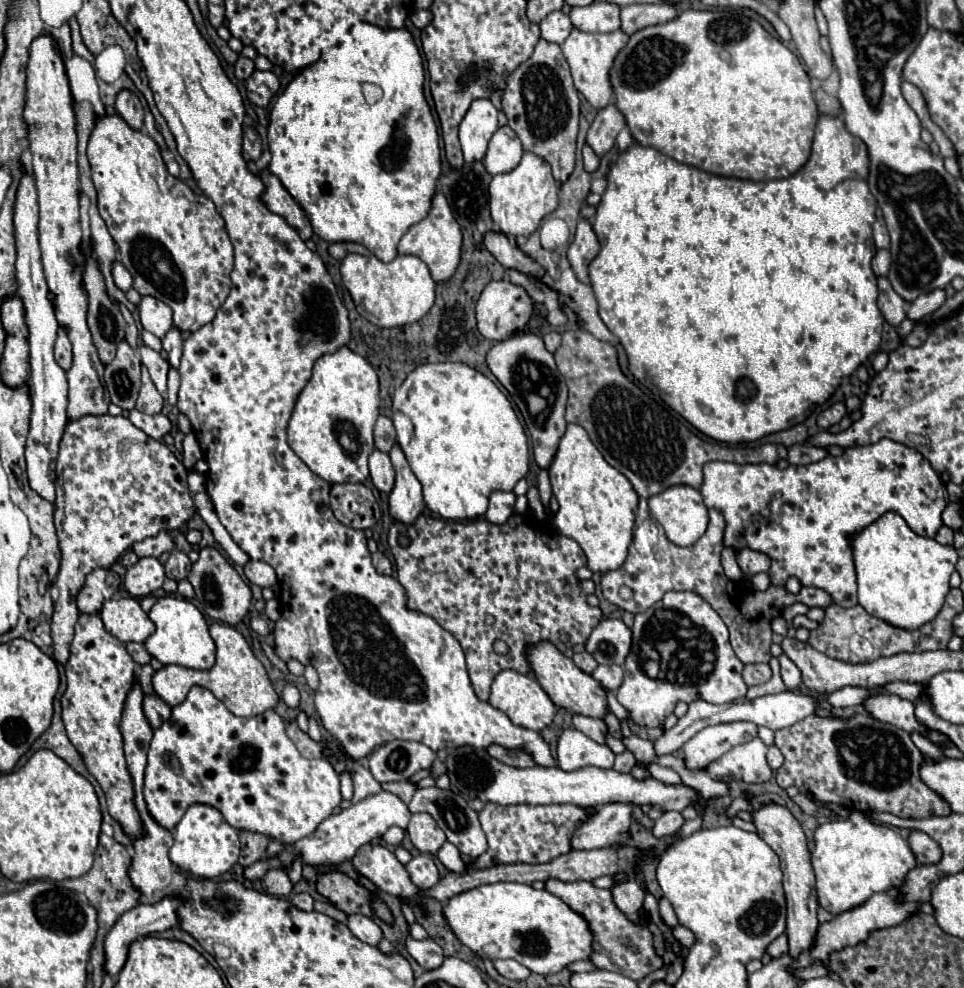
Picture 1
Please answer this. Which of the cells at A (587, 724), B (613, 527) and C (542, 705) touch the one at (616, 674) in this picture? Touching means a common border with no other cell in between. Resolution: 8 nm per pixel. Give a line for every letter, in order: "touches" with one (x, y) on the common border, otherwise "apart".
A: apart
B: apart
C: apart

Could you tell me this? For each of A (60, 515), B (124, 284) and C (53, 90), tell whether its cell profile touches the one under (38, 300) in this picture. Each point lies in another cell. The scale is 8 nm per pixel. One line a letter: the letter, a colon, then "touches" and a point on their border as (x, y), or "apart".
A: touches (55, 462)
B: apart
C: touches (38, 235)

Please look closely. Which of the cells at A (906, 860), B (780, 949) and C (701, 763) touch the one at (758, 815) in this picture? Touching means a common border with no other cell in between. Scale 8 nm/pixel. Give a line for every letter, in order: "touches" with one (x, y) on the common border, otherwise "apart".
A: touches (815, 878)
B: touches (787, 943)
C: apart

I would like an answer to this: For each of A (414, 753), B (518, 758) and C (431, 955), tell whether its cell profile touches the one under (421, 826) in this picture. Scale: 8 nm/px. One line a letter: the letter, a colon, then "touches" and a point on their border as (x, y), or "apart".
A: apart
B: apart
C: apart

